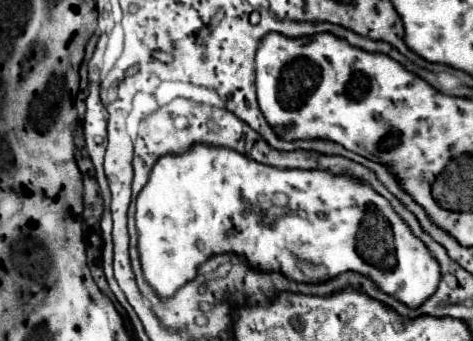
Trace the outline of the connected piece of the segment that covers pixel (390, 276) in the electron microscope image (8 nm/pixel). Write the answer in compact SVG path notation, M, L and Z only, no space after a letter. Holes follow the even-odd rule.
M194 145L194 149L190 149L190 153L182 153L182 157L162 157L162 161L154 165L150 181L136 201L136 229L144 277L160 297L172 297L184 283L198 275L198 267L206 259L220 253L240 255L250 269L262 273L278 271L296 283L308 283L308 279L312 283L326 281L344 271L354 271L368 277L380 291L410 309L420 307L436 291L440 281L438 263L430 253L426 253L426 245L412 235L410 227L392 211L390 203L370 185L330 171L276 169L250 161L232 149L210 145ZM278 191L288 195L290 211L276 217L274 225L262 225L262 215L252 205L260 197L270 199ZM244 201L250 203L248 213L244 213Z

